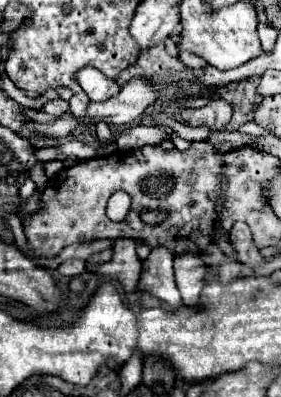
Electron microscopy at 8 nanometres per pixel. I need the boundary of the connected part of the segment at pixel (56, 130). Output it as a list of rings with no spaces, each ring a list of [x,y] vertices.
[[[66,113],[66,115],[62,115],[60,119],[56,119],[54,123],[48,123],[48,125],[34,123],[34,127],[36,127],[36,131],[38,131],[40,135],[46,135],[46,137],[66,137],[66,135],[68,135],[74,127],[78,127],[80,123],[84,123],[84,121],[78,121],[74,115]]]

